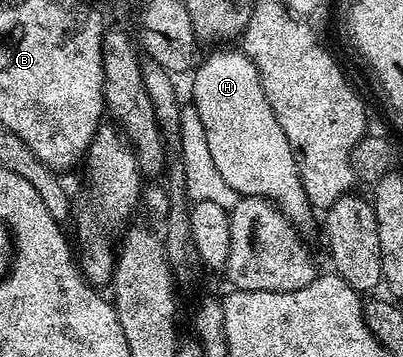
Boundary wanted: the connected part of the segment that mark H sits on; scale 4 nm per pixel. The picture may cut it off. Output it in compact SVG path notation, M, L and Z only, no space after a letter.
M241 51L235 52L218 52L215 56L210 56L206 61L197 65L194 76L194 108L198 111L197 123L204 130L204 134L208 138L208 150L212 154L212 162L216 162L216 170L220 170L220 175L224 178L224 182L228 182L228 186L232 186L232 190L236 190L239 196L263 196L265 200L269 200L275 205L279 212L286 217L287 220L295 225L301 226L306 219L312 215L310 200L304 194L304 186L300 182L300 174L298 173L298 164L294 160L294 151L288 142L288 138L284 134L284 130L280 130L280 122L276 122L276 114L272 110L272 106L268 102L268 98L264 94L264 86L262 85L262 75L256 70L256 66Z

